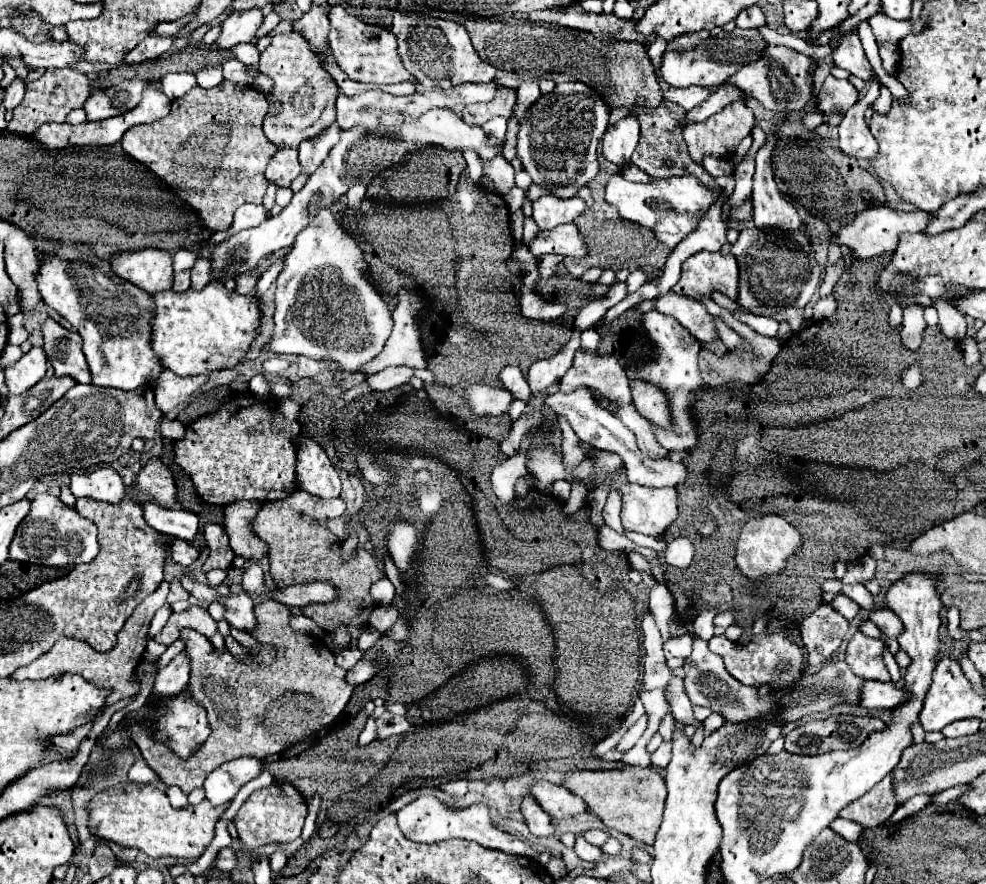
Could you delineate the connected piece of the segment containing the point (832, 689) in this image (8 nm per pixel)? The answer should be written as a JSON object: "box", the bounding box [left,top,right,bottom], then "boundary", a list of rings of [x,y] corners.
{"box":[683,636,863,724],"boundary":[[[699,636],[693,638],[693,654],[683,666],[685,670],[685,692],[693,704],[709,706],[713,712],[719,712],[725,718],[725,724],[741,724],[741,722],[753,722],[753,720],[771,720],[777,716],[783,724],[785,722],[797,722],[807,716],[813,716],[815,712],[825,712],[833,706],[837,706],[837,698],[843,698],[847,704],[861,704],[861,686],[863,678],[855,676],[847,662],[843,660],[831,660],[821,666],[815,674],[805,674],[801,680],[795,682],[793,688],[777,690],[767,696],[761,696],[757,688],[745,686],[737,682],[723,666],[723,658],[713,654],[707,648],[707,642]]]}

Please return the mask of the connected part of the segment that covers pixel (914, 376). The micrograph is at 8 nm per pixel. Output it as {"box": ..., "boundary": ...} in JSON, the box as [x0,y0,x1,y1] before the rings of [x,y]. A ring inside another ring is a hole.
{"box":[901,362,923,390],"boundary":[[[913,362],[913,364],[901,374],[901,384],[903,384],[903,388],[907,388],[907,390],[915,390],[921,382],[923,382],[921,366],[919,366],[919,362]]]}

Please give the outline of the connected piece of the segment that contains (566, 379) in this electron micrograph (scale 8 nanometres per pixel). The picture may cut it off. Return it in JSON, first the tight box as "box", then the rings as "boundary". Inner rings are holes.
{"box":[561,350,669,458],"boundary":[[[577,350],[575,358],[573,358],[573,366],[567,370],[567,374],[561,378],[561,392],[573,392],[579,386],[587,386],[593,388],[597,392],[601,392],[605,398],[609,398],[611,402],[617,404],[617,418],[635,432],[637,436],[637,444],[639,450],[643,454],[647,454],[649,458],[669,458],[669,452],[655,440],[655,434],[651,430],[651,424],[645,422],[645,418],[641,418],[631,404],[631,390],[629,390],[629,380],[625,376],[625,370],[621,366],[621,362],[615,356],[601,356],[601,354],[591,354],[587,350]]]}

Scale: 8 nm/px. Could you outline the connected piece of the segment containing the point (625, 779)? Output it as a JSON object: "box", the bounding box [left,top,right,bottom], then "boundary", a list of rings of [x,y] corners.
{"box":[565,768,667,846],"boundary":[[[619,768],[619,770],[601,770],[601,772],[569,772],[565,778],[565,788],[581,796],[589,812],[597,814],[607,828],[613,828],[629,838],[651,846],[663,816],[663,802],[667,796],[663,778],[659,772],[649,768]]]}

